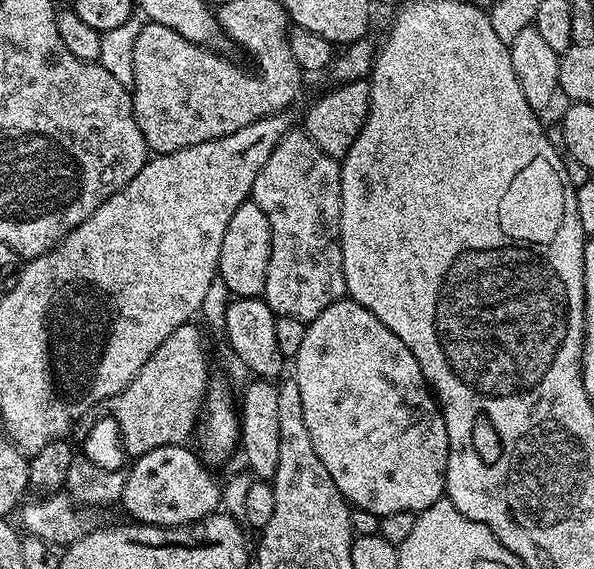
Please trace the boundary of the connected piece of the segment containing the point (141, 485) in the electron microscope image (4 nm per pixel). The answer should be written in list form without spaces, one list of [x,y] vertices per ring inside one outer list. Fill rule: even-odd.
[[[187,445],[163,446],[154,448],[154,452],[146,452],[135,459],[136,462],[124,474],[124,487],[119,505],[129,514],[131,521],[145,526],[185,526],[188,522],[197,522],[206,516],[217,513],[221,509],[221,483],[211,469],[202,461],[195,449],[187,450]]]

